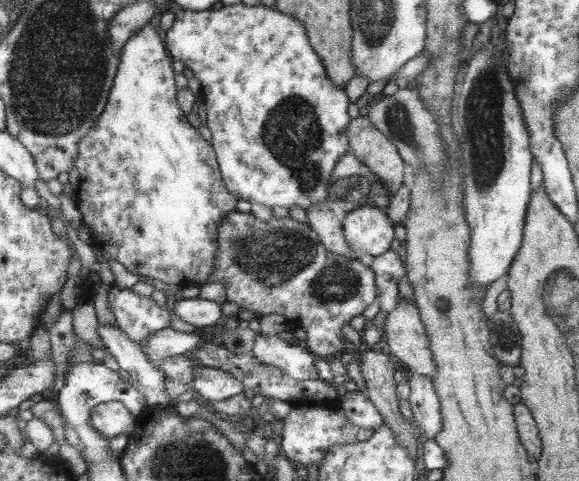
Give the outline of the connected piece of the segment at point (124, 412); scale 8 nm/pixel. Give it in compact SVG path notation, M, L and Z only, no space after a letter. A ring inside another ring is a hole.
M114 401L98 405L90 424L110 440L121 433L129 436L136 428L136 421L137 415L131 413L123 402Z

